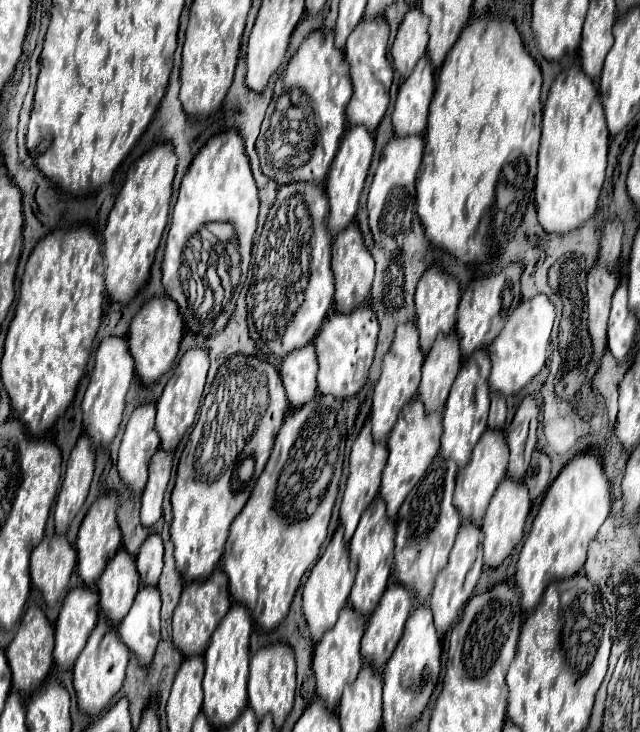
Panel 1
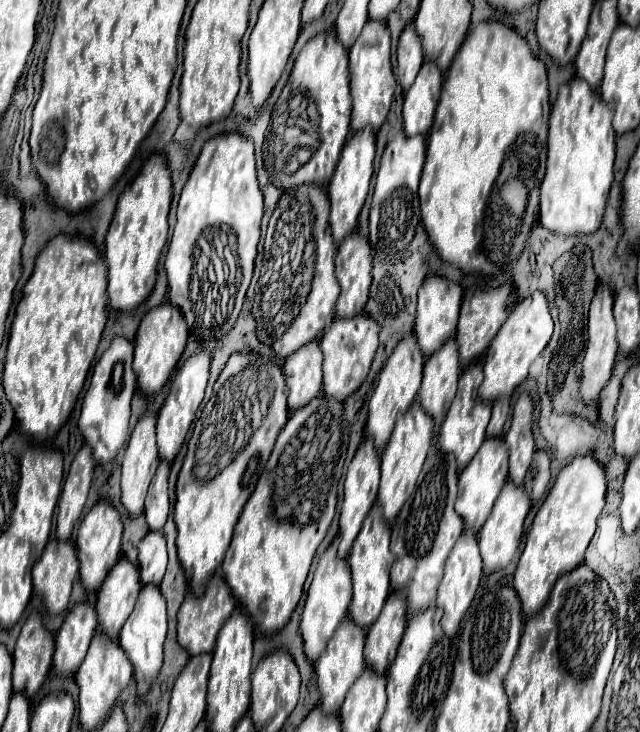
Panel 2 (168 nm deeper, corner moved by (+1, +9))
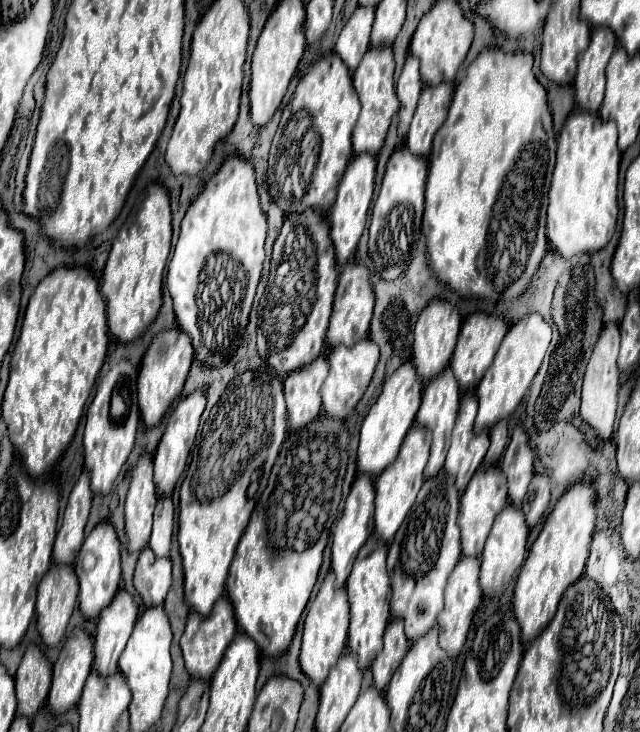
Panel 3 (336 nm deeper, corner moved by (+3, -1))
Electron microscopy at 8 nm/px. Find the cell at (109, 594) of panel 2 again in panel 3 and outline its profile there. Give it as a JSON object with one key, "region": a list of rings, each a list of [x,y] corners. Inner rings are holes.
{"region":[[[119,590],[113,606],[101,614],[95,634],[95,660],[93,670],[107,678],[117,674],[117,660],[133,632],[137,620],[137,604],[127,590]]]}

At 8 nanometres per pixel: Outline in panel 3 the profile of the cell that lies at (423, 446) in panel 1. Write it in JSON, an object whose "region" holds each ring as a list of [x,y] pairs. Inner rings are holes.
{"region":[[[413,426],[413,430],[409,430],[409,434],[405,436],[405,442],[401,446],[401,454],[397,456],[397,462],[393,462],[393,466],[387,466],[383,470],[383,474],[375,480],[375,492],[377,492],[377,496],[375,496],[375,534],[383,542],[393,540],[401,522],[405,520],[411,506],[415,504],[417,492],[425,482],[423,468],[429,458],[429,444],[431,444],[429,430]]]}

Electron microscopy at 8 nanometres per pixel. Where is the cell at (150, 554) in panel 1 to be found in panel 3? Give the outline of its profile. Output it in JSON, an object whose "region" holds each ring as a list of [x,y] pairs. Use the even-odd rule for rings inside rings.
{"region":[[[149,548],[139,556],[135,568],[135,590],[145,606],[163,606],[171,588],[171,560],[157,558]]]}

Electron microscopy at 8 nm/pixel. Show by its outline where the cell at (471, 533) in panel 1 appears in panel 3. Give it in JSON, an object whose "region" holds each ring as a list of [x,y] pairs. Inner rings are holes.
{"region":[[[461,558],[461,562],[455,566],[453,574],[449,576],[447,588],[445,588],[445,608],[439,612],[437,616],[437,624],[439,624],[439,642],[441,646],[447,650],[447,654],[451,658],[457,658],[459,652],[463,650],[463,644],[467,640],[467,632],[473,620],[475,610],[481,604],[481,588],[479,588],[479,568],[481,568],[481,560],[479,558]]]}

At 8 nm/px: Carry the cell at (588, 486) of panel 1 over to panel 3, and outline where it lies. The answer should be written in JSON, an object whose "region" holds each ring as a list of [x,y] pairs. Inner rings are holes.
{"region":[[[579,482],[571,486],[555,504],[519,572],[513,596],[513,614],[521,626],[521,640],[525,644],[537,638],[541,630],[553,620],[563,592],[581,578],[585,560],[589,556],[593,530],[595,530],[595,490],[589,482]]]}

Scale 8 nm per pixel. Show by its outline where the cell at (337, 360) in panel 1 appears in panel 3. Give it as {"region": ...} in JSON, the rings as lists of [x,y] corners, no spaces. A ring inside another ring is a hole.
{"region":[[[369,338],[357,342],[357,346],[337,346],[337,350],[331,352],[329,356],[329,376],[321,388],[323,396],[323,410],[329,418],[347,418],[351,410],[357,406],[361,396],[365,394],[371,376],[375,372],[379,360],[379,350],[377,344]]]}

